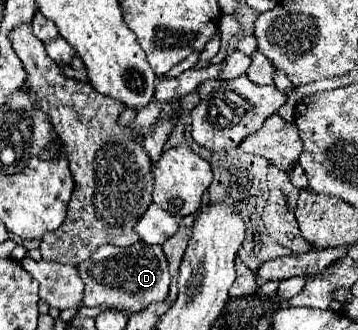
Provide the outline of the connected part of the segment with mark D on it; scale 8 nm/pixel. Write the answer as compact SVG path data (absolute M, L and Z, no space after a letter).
M142 241L130 247L102 245L92 253L90 259L82 261L82 265L76 265L76 269L84 281L82 305L86 307L120 305L126 313L136 313L146 305L164 301L168 297L170 273L160 245L146 245Z

